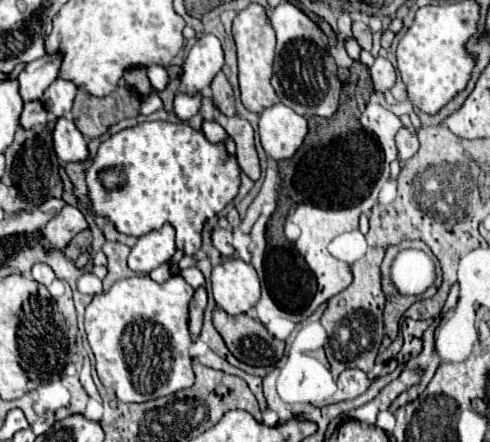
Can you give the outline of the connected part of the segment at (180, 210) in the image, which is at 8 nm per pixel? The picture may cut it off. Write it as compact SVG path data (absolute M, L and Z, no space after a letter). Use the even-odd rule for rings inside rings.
M152 121L140 123L132 129L124 129L104 141L98 149L98 155L92 167L86 173L86 183L90 187L92 207L98 215L112 219L116 229L126 235L146 235L148 231L160 229L164 223L172 223L176 229L176 249L182 249L186 255L194 255L202 243L202 225L208 217L218 215L238 193L240 187L240 167L236 157L228 157L226 147L208 143L208 139L194 131L188 123L170 123L170 121ZM102 169L116 169L124 173L124 185L108 189L100 181Z

